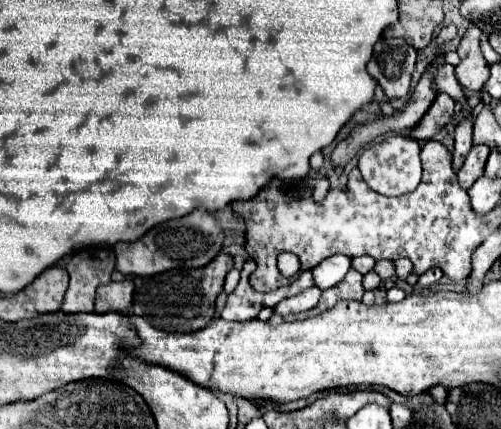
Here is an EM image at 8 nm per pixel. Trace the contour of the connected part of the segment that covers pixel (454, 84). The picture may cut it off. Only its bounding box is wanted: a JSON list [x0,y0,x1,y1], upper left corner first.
[435,63,467,111]

